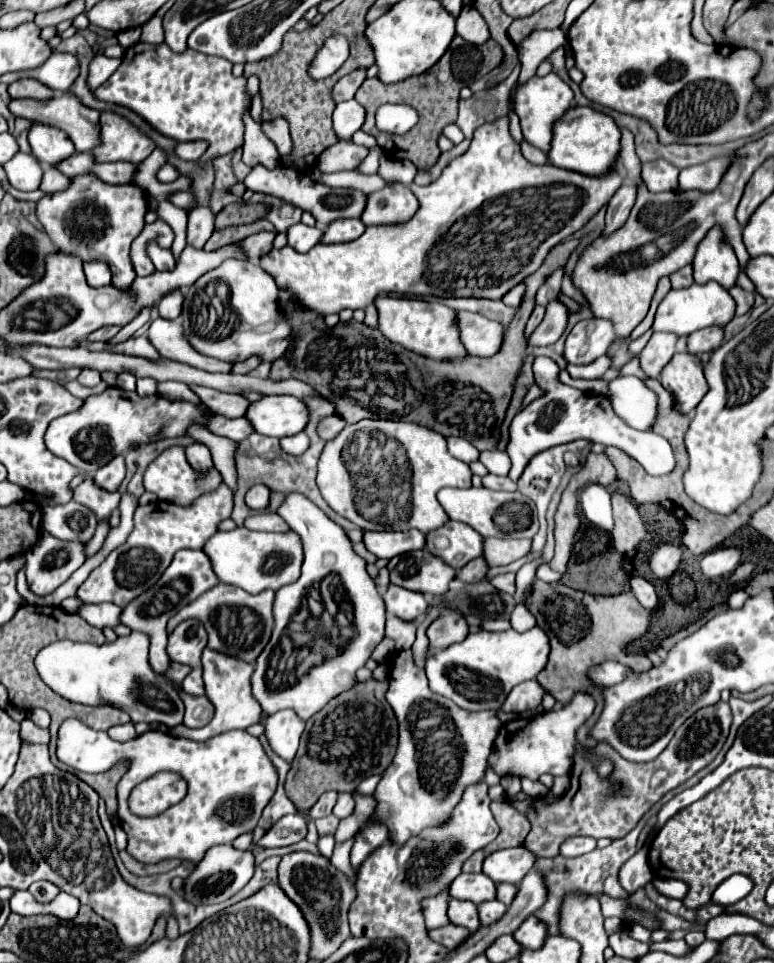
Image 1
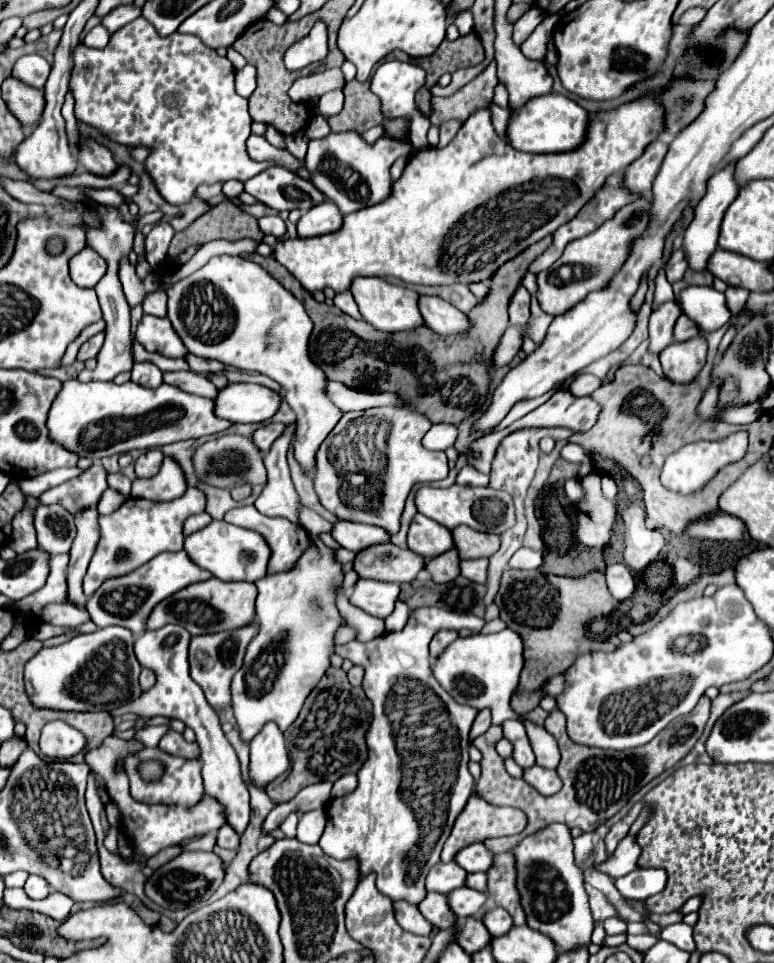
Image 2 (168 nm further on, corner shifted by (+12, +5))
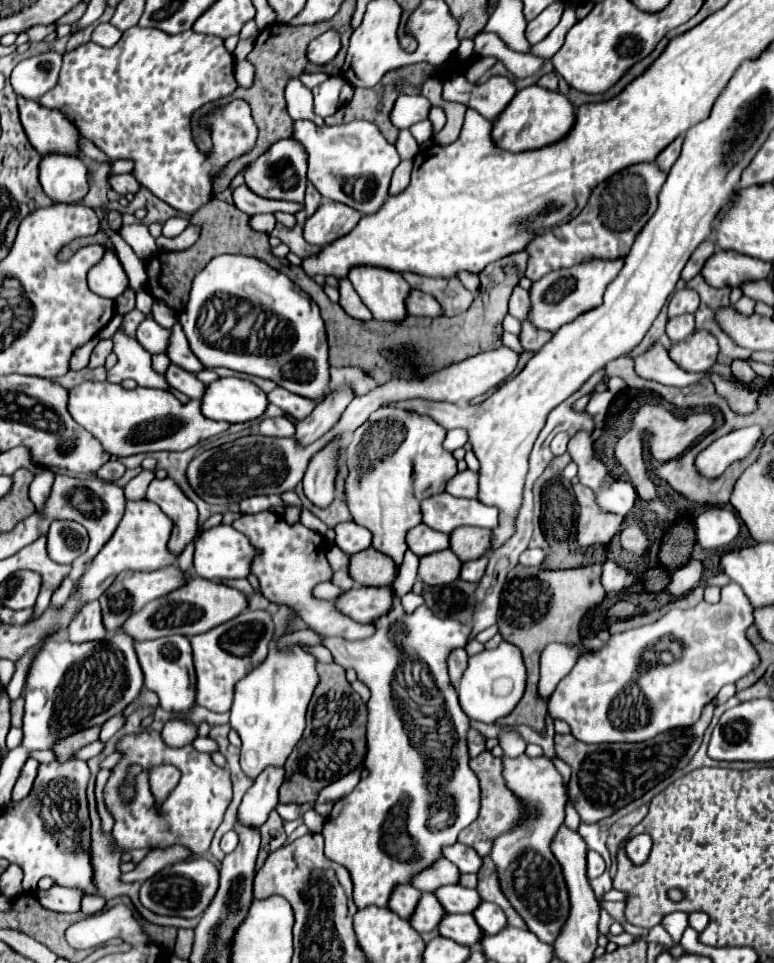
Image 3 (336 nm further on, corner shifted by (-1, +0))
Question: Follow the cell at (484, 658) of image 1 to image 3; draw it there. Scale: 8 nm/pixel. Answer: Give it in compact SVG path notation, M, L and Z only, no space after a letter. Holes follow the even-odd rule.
M503 641L497 649L491 651L485 649L469 657L469 667L463 673L463 679L457 687L461 709L473 721L495 723L499 717L509 715L515 709L515 705L521 701L525 691L525 681L527 675L525 675L525 663L521 651L515 645Z

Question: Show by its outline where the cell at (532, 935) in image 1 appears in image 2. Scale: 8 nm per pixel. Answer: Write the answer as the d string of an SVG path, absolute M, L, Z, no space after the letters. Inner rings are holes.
M490 908L484 914L484 926L490 930L492 936L504 936L504 932L508 932L508 928L512 928L512 916L508 916L508 912L504 912L504 908Z

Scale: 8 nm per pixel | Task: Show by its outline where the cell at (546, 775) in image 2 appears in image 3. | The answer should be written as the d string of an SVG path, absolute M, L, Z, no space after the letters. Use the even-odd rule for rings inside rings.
M521 753L519 757L503 755L503 777L507 781L505 785L509 785L509 791L515 793L515 797L525 807L525 815L511 831L497 837L489 857L495 863L497 877L507 901L521 915L527 929L541 941L553 943L569 915L569 895L561 865L549 849L553 835L561 827L561 821L565 821L567 795L561 783L561 775L551 759L543 755L529 757Z

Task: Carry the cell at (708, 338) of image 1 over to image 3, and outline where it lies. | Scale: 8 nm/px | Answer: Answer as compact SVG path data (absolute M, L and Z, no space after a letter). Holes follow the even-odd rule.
M683 313L681 317L671 317L667 319L667 325L665 325L665 333L667 337L675 343L675 341L685 341L695 329L695 321L693 321L693 315L689 313Z

